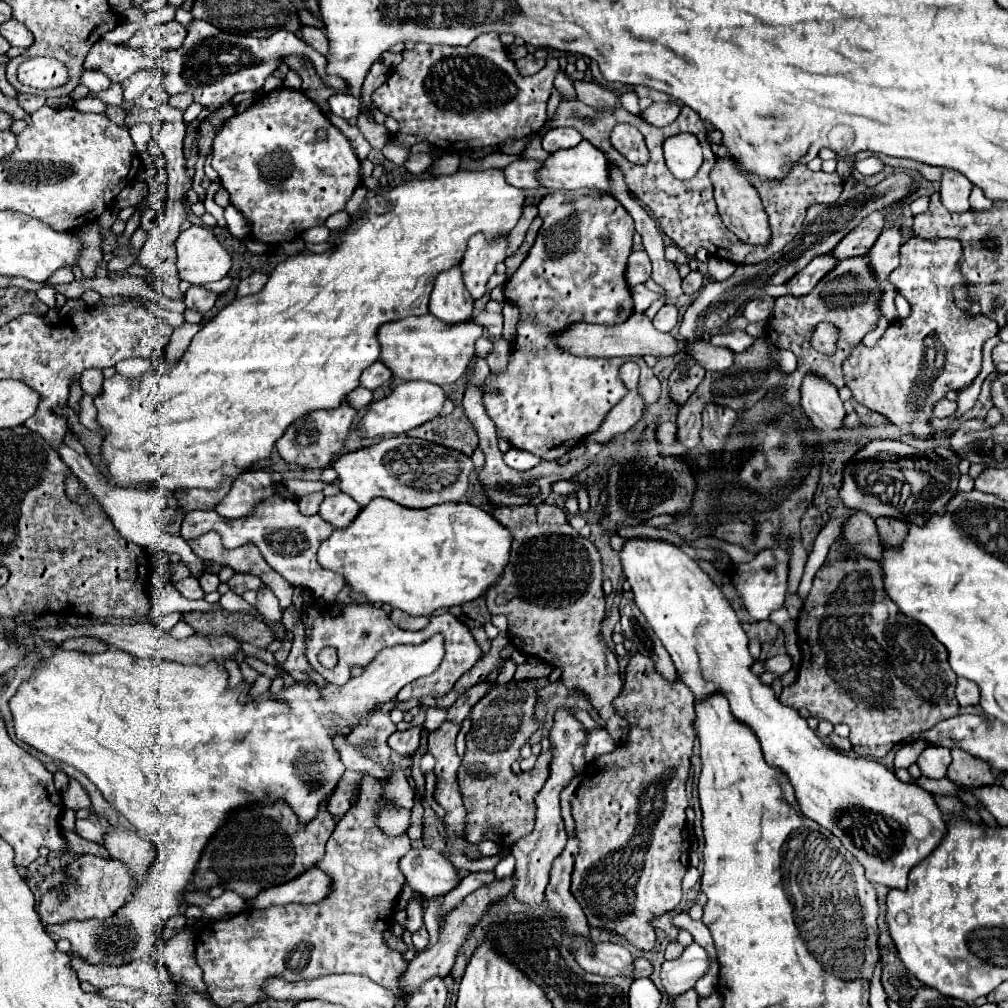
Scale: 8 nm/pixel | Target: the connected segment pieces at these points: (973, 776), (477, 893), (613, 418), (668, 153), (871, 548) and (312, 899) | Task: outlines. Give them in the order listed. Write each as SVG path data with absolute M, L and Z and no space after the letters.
M952 748L952 764L946 772L946 778L954 782L958 788L966 788L966 790L988 786L994 784L996 780L990 766L984 760L960 748Z
M514 874L508 876L508 878L502 878L502 880L496 878L492 884L486 884L486 886L482 886L482 888L474 890L472 894L468 894L468 896L462 900L460 906L456 906L454 910L450 910L448 914L444 914L444 918L440 920L440 936L438 936L438 942L432 944L432 946L428 946L428 948L424 948L422 952L418 952L418 956L410 962L408 972L404 972L404 980L400 982L400 990L406 992L406 994L410 994L410 992L414 992L420 984L424 984L424 980L428 980L428 978L432 978L432 976L442 976L442 978L444 978L444 976L452 970L452 966L454 966L454 962L456 962L456 956L458 956L458 950L460 950L462 944L466 942L466 938L468 938L468 934L472 932L472 928L482 920L482 916L486 914L486 910L488 910L494 902L504 900L504 898L512 892L512 888L514 888L514 878L516 878Z
M628 388L628 396L610 410L610 414L604 420L604 426L600 426L600 432L588 436L586 440L608 442L614 436L624 434L642 418L642 412L644 412L644 398L638 394L636 388L634 390Z
M689 133L667 138L663 143L664 157L670 172L676 178L690 178L703 163L703 153L698 139Z
M856 512L844 526L842 530L844 540L848 540L848 544L852 544L852 550L856 552L856 556L868 556L872 560L882 560L882 552L884 552L884 544L880 540L876 522L870 514L864 512Z
M312 868L304 876L292 880L292 884L282 884L280 888L272 888L272 906L276 904L318 904L328 898L332 892L332 880L326 872Z

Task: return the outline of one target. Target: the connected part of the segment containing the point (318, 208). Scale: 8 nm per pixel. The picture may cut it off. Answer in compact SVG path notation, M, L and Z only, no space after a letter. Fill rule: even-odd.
M276 88L268 94L256 98L248 110L234 114L228 118L214 138L212 152L212 168L220 176L222 188L230 194L230 204L236 206L246 220L250 222L250 236L260 242L282 242L294 240L300 232L324 224L324 220L344 210L348 198L360 186L360 162L348 144L348 138L332 126L332 122L322 114L318 104L306 98L304 92L292 88ZM318 130L326 132L326 138L320 140L316 136Z

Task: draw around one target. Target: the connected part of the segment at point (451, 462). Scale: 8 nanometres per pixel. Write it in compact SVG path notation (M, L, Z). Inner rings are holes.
M410 436L384 438L376 446L348 452L332 462L338 472L340 492L352 496L362 508L372 498L388 498L406 508L430 508L442 502L458 502L468 490L468 476L474 470L472 458Z

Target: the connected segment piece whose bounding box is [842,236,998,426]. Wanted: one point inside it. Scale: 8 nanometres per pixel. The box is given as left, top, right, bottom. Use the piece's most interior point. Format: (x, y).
(938, 348)

